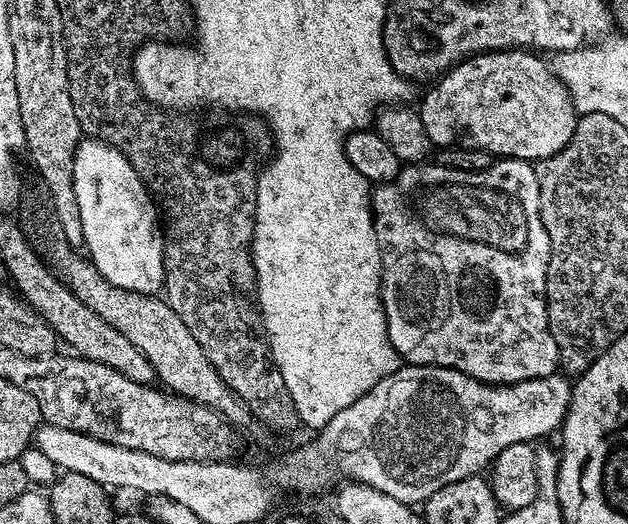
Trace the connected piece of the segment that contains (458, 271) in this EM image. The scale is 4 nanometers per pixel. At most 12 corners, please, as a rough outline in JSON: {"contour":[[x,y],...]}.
{"contour":[[535,165],[371,194],[389,343],[484,385],[559,369]]}

